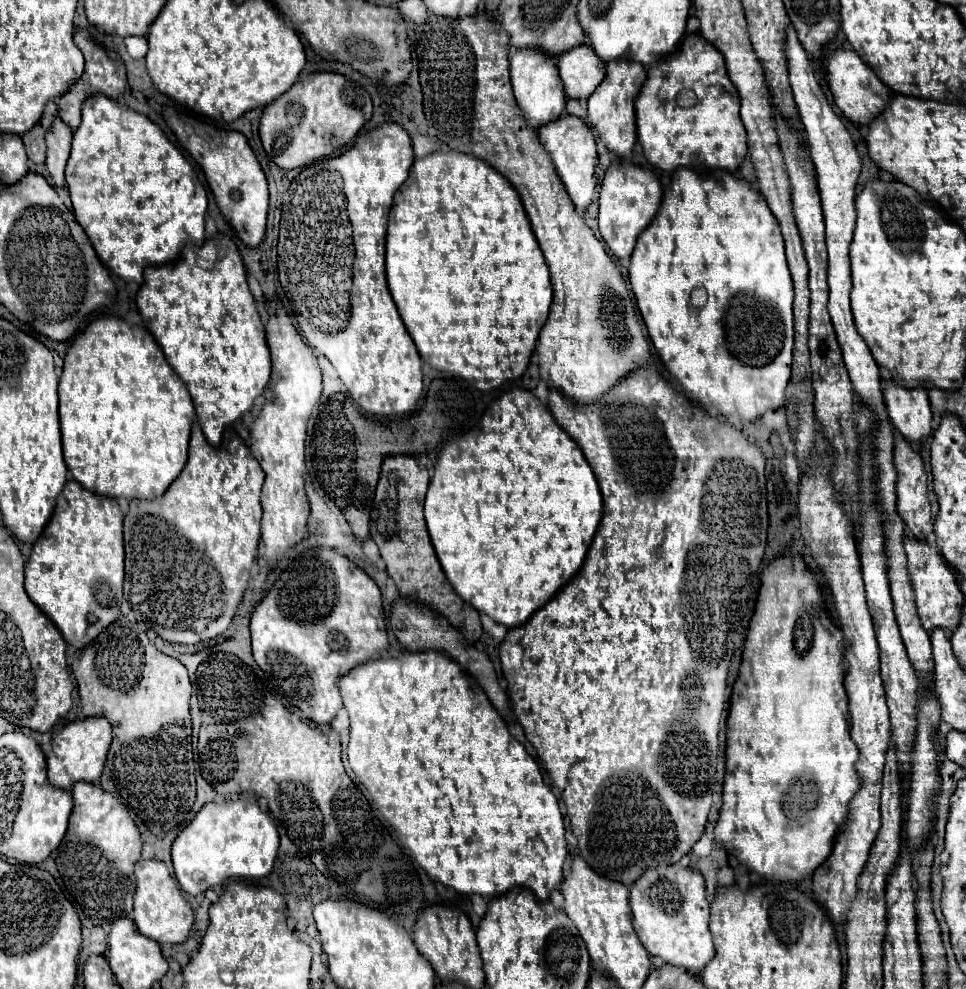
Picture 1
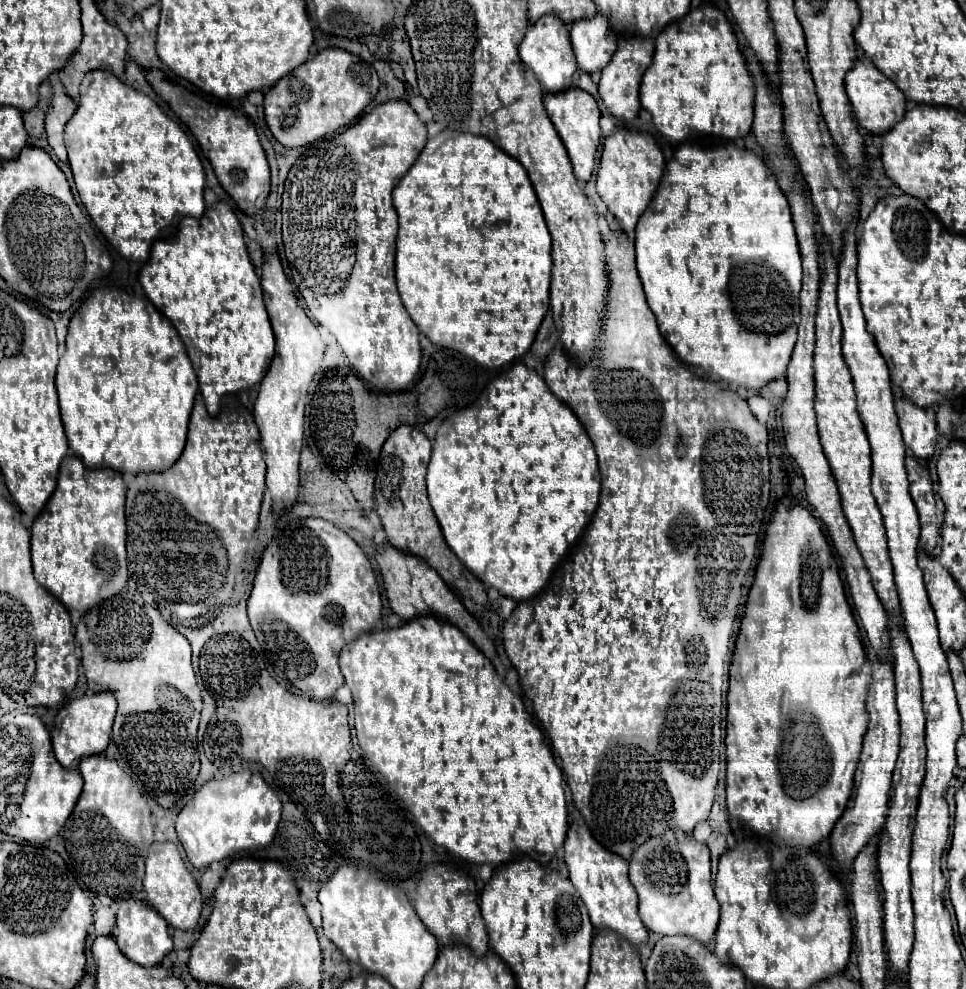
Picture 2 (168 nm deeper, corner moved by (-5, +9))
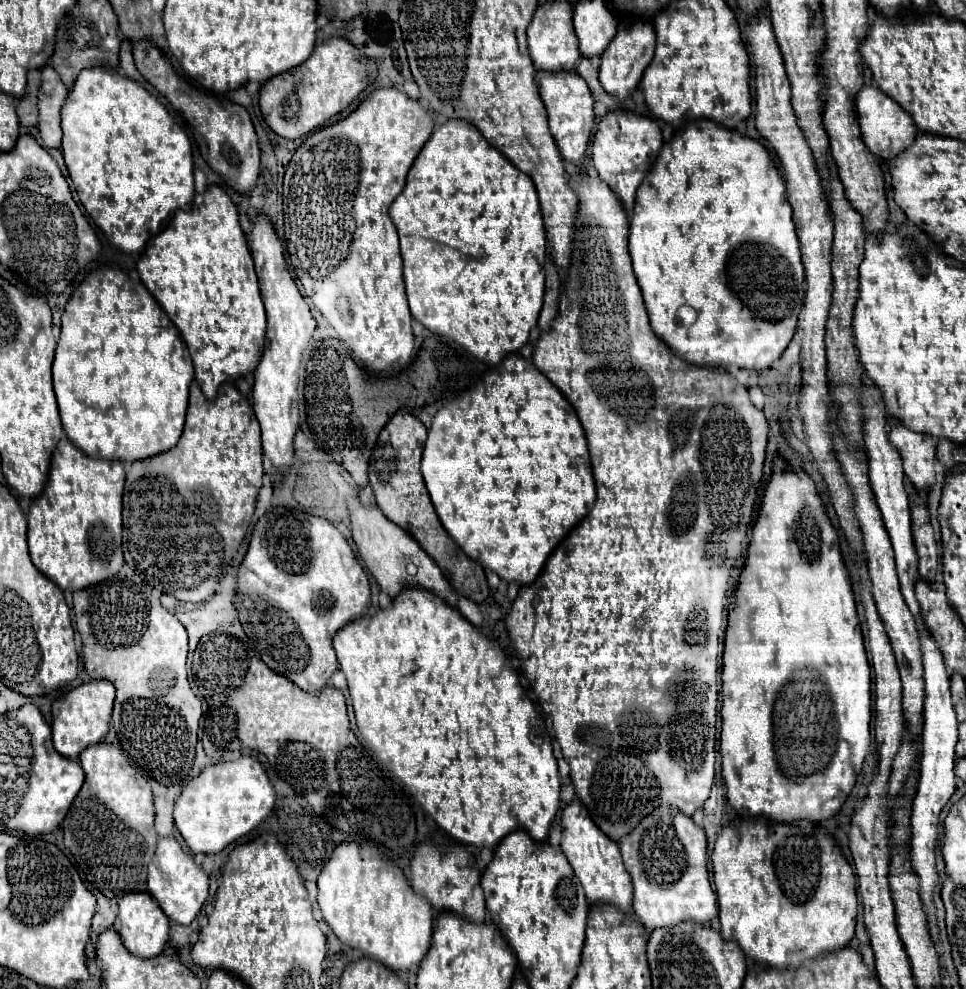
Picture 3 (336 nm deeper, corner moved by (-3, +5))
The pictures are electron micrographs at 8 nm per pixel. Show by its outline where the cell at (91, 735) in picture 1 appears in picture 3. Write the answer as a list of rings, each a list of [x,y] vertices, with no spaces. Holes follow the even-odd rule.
[[[91,681],[83,683],[71,691],[67,691],[61,697],[61,709],[59,715],[55,717],[51,729],[53,729],[53,745],[55,751],[67,759],[77,759],[79,753],[85,747],[97,745],[109,731],[109,721],[111,721],[111,709],[115,701],[115,687],[109,681]]]

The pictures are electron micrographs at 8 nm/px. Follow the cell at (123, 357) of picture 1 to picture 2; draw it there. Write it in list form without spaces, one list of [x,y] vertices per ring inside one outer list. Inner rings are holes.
[[[97,287],[69,321],[67,349],[59,359],[55,383],[69,447],[87,467],[109,465],[121,473],[165,471],[181,455],[197,393],[197,375],[173,323],[147,297],[135,297],[115,287]]]

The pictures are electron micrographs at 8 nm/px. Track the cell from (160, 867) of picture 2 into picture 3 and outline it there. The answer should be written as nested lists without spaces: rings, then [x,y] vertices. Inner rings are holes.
[[[165,837],[157,841],[155,855],[149,863],[149,875],[147,875],[147,887],[149,893],[157,899],[161,905],[163,913],[179,923],[179,925],[191,925],[191,921],[197,917],[201,911],[205,899],[207,899],[207,889],[209,889],[209,879],[201,867],[195,865],[193,857],[187,855],[181,845],[173,837]]]

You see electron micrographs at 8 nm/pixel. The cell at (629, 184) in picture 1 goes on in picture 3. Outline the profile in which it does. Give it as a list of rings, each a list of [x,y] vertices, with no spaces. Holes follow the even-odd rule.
[[[609,111],[599,121],[593,139],[593,163],[599,173],[599,179],[611,187],[611,191],[617,195],[629,217],[633,213],[637,187],[643,183],[645,175],[649,173],[649,167],[653,167],[653,159],[657,159],[661,147],[661,129],[657,121],[649,117],[639,117],[625,111]]]

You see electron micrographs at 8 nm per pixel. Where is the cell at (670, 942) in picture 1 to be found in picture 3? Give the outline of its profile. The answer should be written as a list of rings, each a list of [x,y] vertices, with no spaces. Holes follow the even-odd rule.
[[[655,809],[637,825],[633,833],[621,839],[619,849],[633,883],[633,911],[645,929],[655,931],[657,927],[673,927],[683,921],[707,925],[717,917],[717,895],[711,889],[707,873],[707,837],[691,817],[675,809]]]

